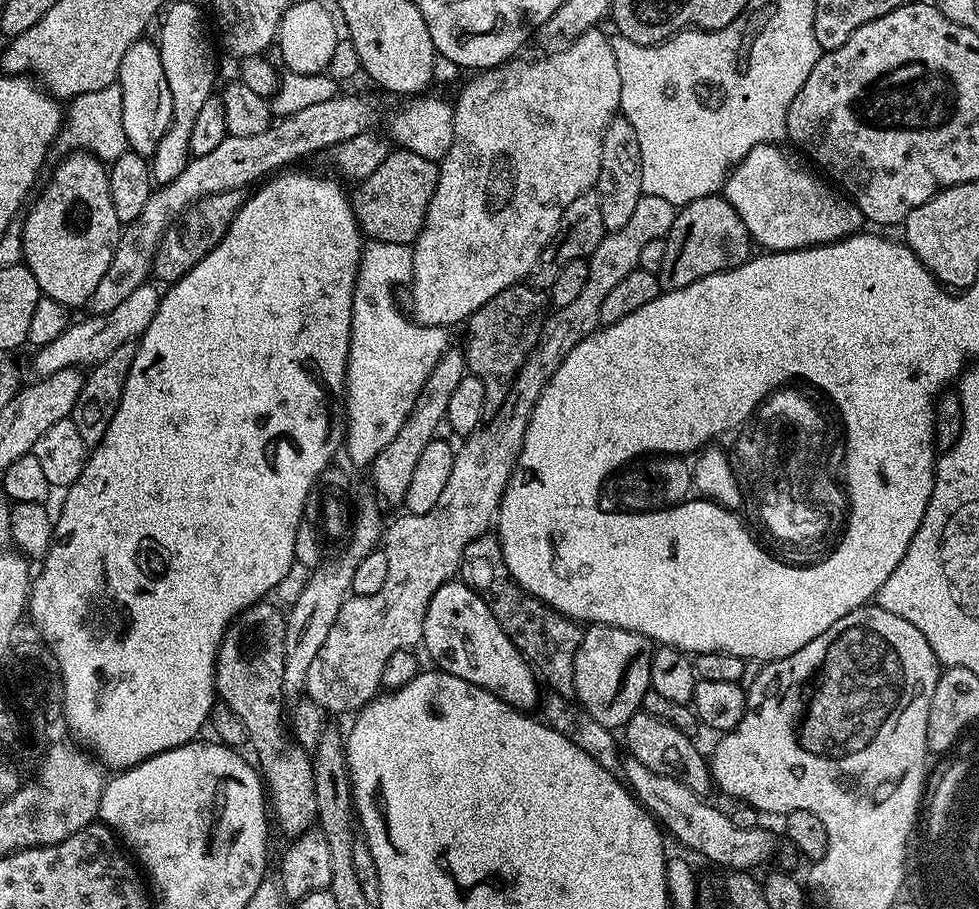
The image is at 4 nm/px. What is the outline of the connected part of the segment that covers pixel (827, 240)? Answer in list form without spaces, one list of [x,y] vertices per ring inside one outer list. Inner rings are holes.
[[[759,144],[754,146],[754,150],[750,150],[750,154],[746,154],[746,158],[738,161],[736,167],[728,173],[722,195],[730,202],[730,206],[734,206],[734,210],[738,210],[738,218],[742,218],[749,237],[759,247],[761,244],[761,249],[770,252],[793,252],[799,248],[817,248],[819,244],[832,244],[835,240],[845,240],[848,236],[857,235],[865,223],[864,215],[858,210],[858,206],[835,187],[827,188],[815,176],[817,173],[812,172],[807,172],[798,161],[791,160],[780,146]]]

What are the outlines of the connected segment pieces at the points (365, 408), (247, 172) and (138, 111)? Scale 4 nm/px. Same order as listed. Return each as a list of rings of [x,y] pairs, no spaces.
[[[371,241],[361,251],[360,269],[356,275],[356,289],[352,299],[352,325],[350,326],[350,350],[348,351],[348,369],[344,379],[343,395],[348,396],[346,404],[346,452],[348,460],[358,467],[367,469],[372,460],[402,430],[402,422],[414,410],[414,398],[418,398],[418,390],[426,386],[426,378],[430,378],[430,370],[438,366],[438,358],[449,351],[448,332],[442,328],[432,328],[428,324],[417,324],[415,319],[400,313],[396,305],[396,296],[392,287],[399,280],[411,281],[412,249],[409,245],[398,242]]]
[[[338,94],[334,98],[326,98],[326,102],[314,102],[314,106],[306,106],[306,110],[279,117],[269,123],[262,134],[229,135],[212,153],[192,156],[182,174],[152,191],[150,198],[146,198],[142,214],[138,214],[134,222],[123,225],[110,258],[110,270],[102,274],[102,282],[98,282],[98,290],[94,290],[87,307],[101,316],[114,310],[114,306],[121,304],[125,298],[130,298],[138,286],[149,283],[160,240],[187,213],[184,211],[191,204],[198,203],[200,199],[201,203],[214,192],[235,192],[244,190],[247,184],[259,185],[265,178],[295,165],[292,164],[295,160],[304,160],[315,152],[327,153],[335,144],[369,131],[377,116],[375,106],[368,99]]]
[[[148,38],[136,40],[122,57],[118,83],[122,90],[122,126],[126,130],[128,147],[139,156],[150,158],[172,122],[170,87],[159,44]]]

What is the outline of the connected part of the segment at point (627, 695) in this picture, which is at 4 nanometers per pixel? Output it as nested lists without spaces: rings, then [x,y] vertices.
[[[605,624],[585,627],[574,658],[575,699],[578,704],[602,726],[611,730],[623,729],[629,718],[641,711],[644,695],[652,687],[650,666],[653,651],[653,641],[637,632]]]

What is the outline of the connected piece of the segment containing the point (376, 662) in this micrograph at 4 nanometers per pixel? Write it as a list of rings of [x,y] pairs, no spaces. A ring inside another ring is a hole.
[[[646,195],[638,198],[638,203],[634,206],[630,219],[626,221],[626,226],[604,235],[602,242],[598,242],[598,246],[592,251],[592,255],[587,257],[588,273],[582,294],[578,294],[577,300],[570,302],[570,306],[555,309],[544,321],[536,348],[524,359],[524,365],[518,370],[512,388],[508,391],[508,397],[491,413],[492,420],[491,416],[485,419],[475,432],[463,437],[461,444],[464,445],[455,449],[454,470],[442,489],[438,506],[434,506],[434,510],[426,514],[417,516],[401,514],[393,524],[391,521],[387,525],[382,537],[382,551],[386,554],[386,562],[390,569],[386,573],[386,583],[382,585],[382,590],[378,590],[378,594],[349,595],[344,601],[342,610],[338,610],[338,618],[334,618],[334,626],[330,626],[330,634],[326,634],[326,642],[322,642],[322,650],[318,650],[318,658],[314,658],[314,662],[310,665],[310,674],[306,678],[306,696],[324,709],[325,713],[359,712],[369,700],[375,700],[381,691],[382,669],[386,666],[386,662],[390,662],[390,654],[415,649],[423,641],[426,606],[430,606],[430,598],[434,598],[436,591],[459,573],[466,546],[470,546],[470,542],[485,535],[493,527],[508,479],[517,471],[530,414],[542,390],[550,382],[550,378],[554,378],[566,354],[570,354],[570,350],[574,350],[578,342],[582,342],[589,334],[601,327],[600,311],[606,294],[610,294],[610,290],[614,290],[614,286],[618,286],[618,282],[622,282],[626,274],[639,268],[641,251],[645,245],[667,236],[670,226],[674,226],[677,211],[677,205],[666,202],[663,198]]]

